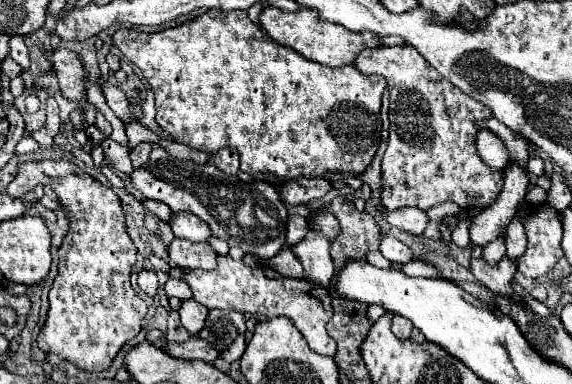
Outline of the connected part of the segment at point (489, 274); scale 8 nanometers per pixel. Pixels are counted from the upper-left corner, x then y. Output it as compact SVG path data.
M504 256L496 264L488 264L482 258L470 258L470 272L480 284L490 288L490 292L514 298L512 276L516 274L516 266L508 256Z

